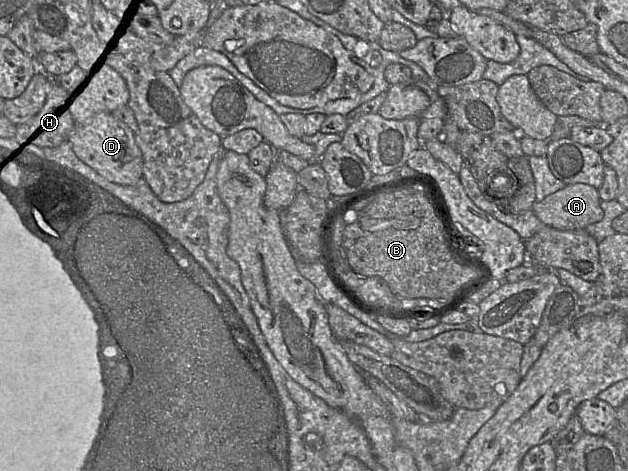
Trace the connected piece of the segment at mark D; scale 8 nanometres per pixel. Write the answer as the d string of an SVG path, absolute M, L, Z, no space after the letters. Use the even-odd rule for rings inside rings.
M100 113L90 122L80 124L71 136L69 143L77 157L96 170L107 180L121 185L136 185L143 179L143 154L136 143L135 133L112 113Z

